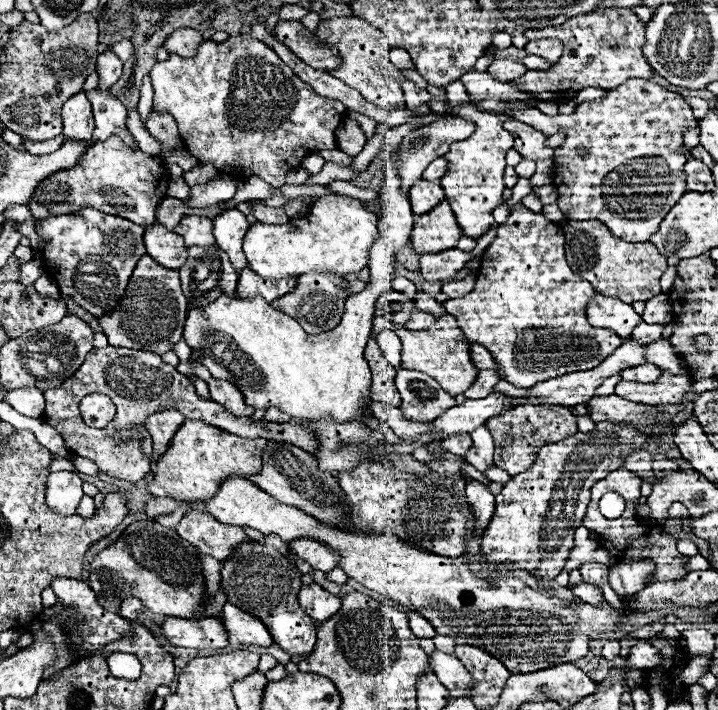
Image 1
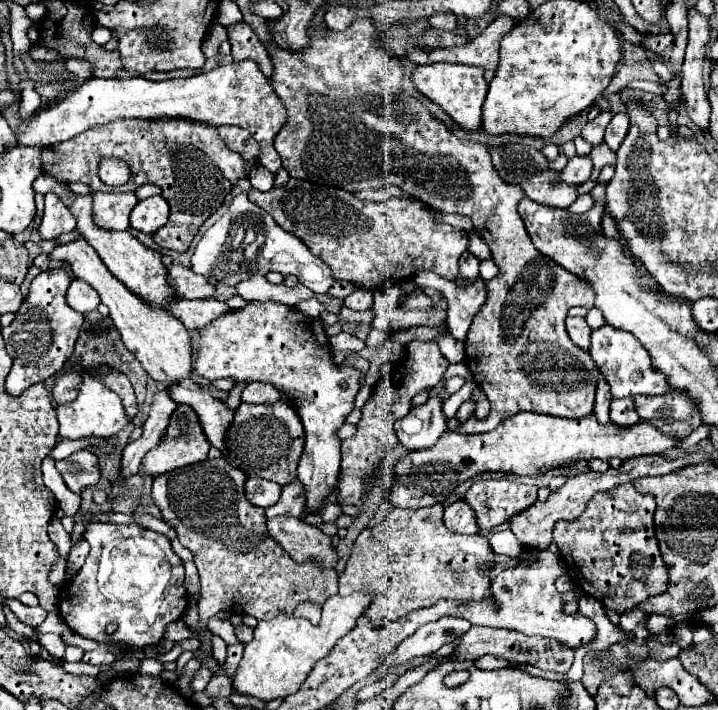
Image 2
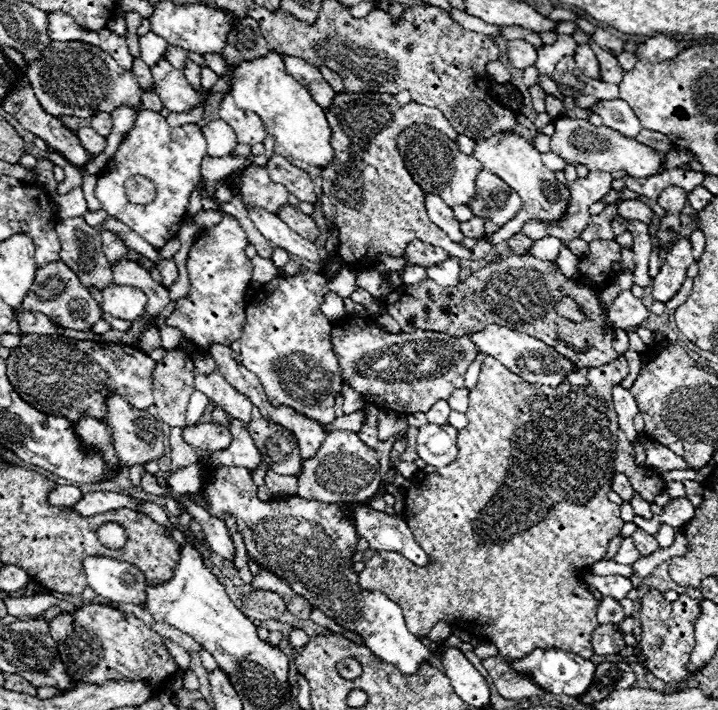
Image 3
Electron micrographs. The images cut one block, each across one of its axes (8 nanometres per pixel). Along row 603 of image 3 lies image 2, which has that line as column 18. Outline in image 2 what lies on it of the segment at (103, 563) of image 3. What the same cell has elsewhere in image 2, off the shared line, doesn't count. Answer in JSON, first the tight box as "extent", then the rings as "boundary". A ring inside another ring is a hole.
{"extent":[16,60,288,174],"boundary":[[[242,60],[218,66],[210,72],[202,72],[190,78],[152,82],[142,76],[118,80],[118,78],[88,78],[82,86],[68,92],[60,102],[42,104],[28,122],[20,118],[16,140],[20,146],[50,146],[54,142],[64,142],[96,124],[108,124],[112,120],[126,118],[162,118],[162,116],[182,116],[210,126],[240,126],[246,128],[260,146],[258,164],[268,168],[272,174],[282,166],[272,140],[282,130],[288,120],[286,106],[276,96],[270,80],[262,74],[256,60]]]}

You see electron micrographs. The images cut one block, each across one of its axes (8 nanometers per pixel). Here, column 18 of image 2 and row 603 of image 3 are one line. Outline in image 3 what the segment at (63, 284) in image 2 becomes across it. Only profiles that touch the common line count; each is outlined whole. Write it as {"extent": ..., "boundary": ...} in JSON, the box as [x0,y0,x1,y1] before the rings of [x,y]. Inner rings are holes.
{"extent":[188,466,432,674],"boundary":[[[240,466],[210,468],[204,484],[204,490],[200,488],[196,494],[188,492],[188,496],[206,508],[210,516],[220,520],[224,520],[224,512],[236,516],[236,528],[244,538],[248,560],[288,580],[290,588],[298,596],[304,596],[312,608],[320,608],[342,628],[360,634],[380,660],[396,666],[402,674],[414,674],[430,658],[432,652],[422,646],[418,636],[408,632],[398,604],[382,592],[360,590],[358,572],[354,572],[352,562],[360,536],[350,514],[350,504],[320,504],[298,496],[282,496],[282,502],[278,498],[262,502],[256,494],[252,472]]]}

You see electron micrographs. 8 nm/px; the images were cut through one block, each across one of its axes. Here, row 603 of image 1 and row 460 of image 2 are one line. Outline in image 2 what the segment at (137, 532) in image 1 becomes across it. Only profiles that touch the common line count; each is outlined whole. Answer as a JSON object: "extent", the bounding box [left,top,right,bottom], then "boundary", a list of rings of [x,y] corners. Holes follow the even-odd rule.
{"extent":[140,404,210,478],"boundary":[[[178,404],[178,408],[170,416],[170,424],[168,424],[164,436],[144,456],[144,460],[140,464],[140,474],[148,474],[148,476],[156,478],[156,476],[172,472],[176,468],[202,462],[202,460],[208,458],[208,450],[210,450],[210,442],[208,442],[208,438],[202,432],[202,426],[200,426],[200,420],[198,420],[196,412],[190,406],[186,406],[186,404]]]}

